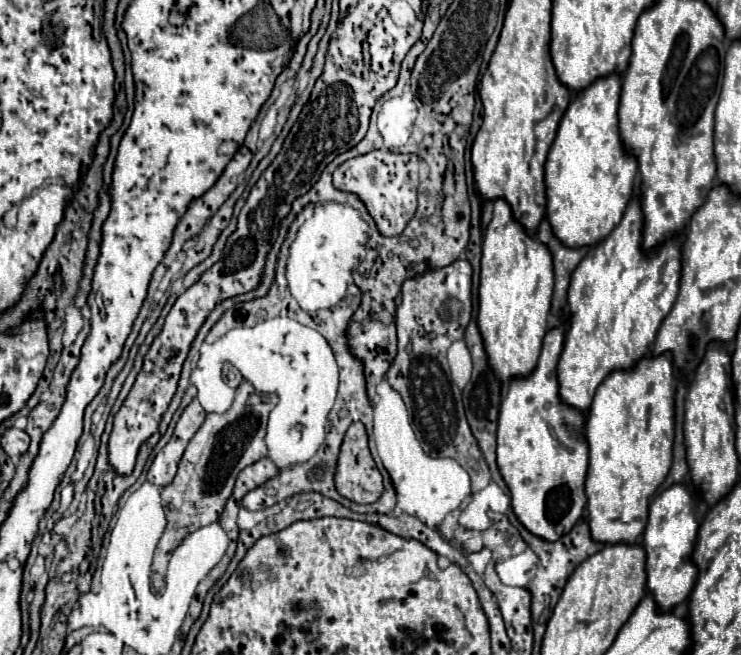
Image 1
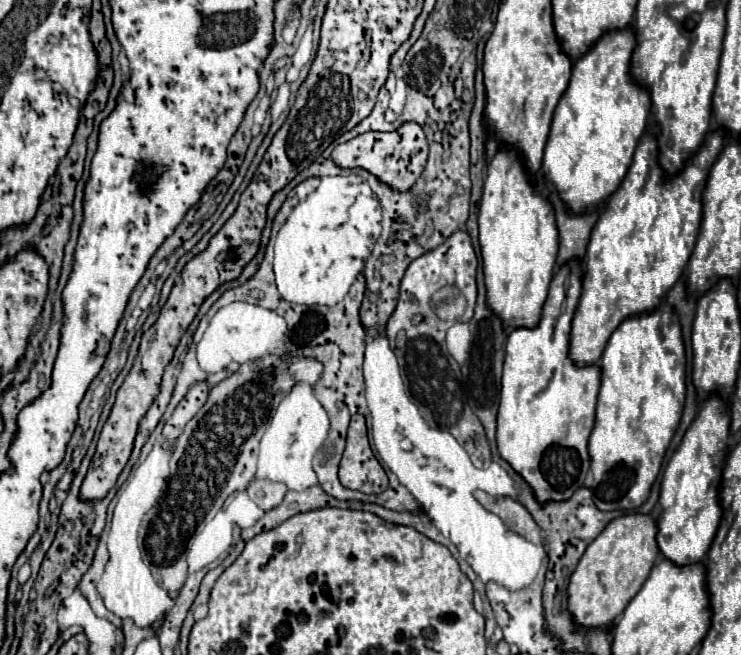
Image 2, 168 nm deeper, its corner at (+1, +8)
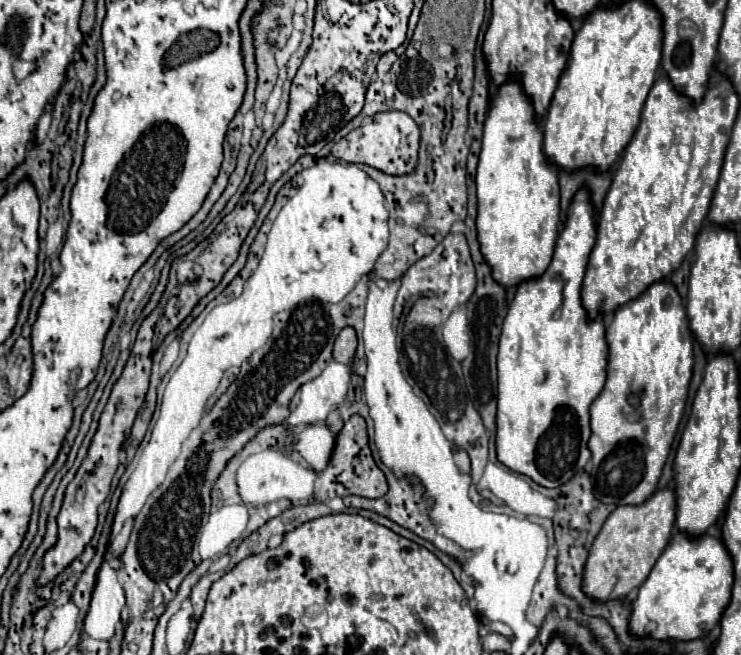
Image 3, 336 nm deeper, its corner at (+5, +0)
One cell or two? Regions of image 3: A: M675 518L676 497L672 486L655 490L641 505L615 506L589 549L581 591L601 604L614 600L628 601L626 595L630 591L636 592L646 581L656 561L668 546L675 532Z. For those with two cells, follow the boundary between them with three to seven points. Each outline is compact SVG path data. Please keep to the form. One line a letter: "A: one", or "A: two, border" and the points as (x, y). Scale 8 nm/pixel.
A: one

